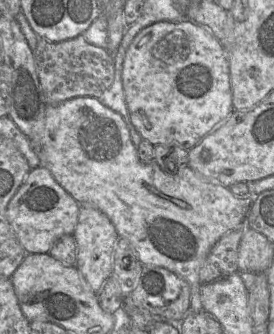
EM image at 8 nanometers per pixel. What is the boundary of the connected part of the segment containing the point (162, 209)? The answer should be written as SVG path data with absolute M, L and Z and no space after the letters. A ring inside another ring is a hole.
M76 97L57 105L48 105L45 112L45 128L43 137L39 143L33 143L33 147L39 157L41 166L45 167L51 172L54 179L69 195L71 195L81 206L92 206L101 211L110 219L117 231L118 236L120 238L125 238L130 243L143 266L151 265L163 267L183 278L189 284L191 290L190 312L199 313L203 311L200 294L201 283L199 281L200 269L202 268L212 247L222 236L234 229L245 226L246 217L252 204L253 196L236 197L231 192L229 187L203 178L188 165L186 168L178 169L177 173L169 174L168 171L162 170L155 161L143 163L138 157L137 148L134 146L131 140L129 129L122 116L104 106L98 98ZM172 198L187 202L190 205L190 209L180 208L173 201L171 201Z

